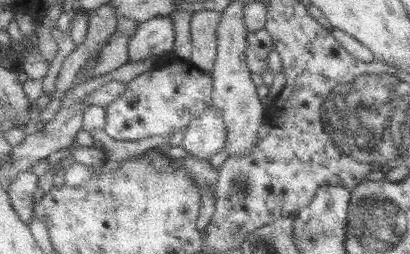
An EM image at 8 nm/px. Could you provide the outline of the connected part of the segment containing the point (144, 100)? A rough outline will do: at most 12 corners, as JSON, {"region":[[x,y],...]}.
{"region":[[213,73],[136,76],[105,129],[140,141],[186,130],[214,105]]}

